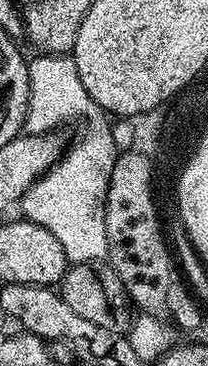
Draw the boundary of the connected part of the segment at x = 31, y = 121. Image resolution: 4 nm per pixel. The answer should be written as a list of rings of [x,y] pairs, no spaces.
[[[39,53],[38,58],[30,58],[30,91],[26,105],[24,130],[27,134],[48,134],[57,131],[58,126],[66,126],[69,122],[78,122],[81,118],[99,117],[100,111],[94,101],[84,92],[84,84],[80,84],[80,76],[76,72],[73,57],[66,54]]]

